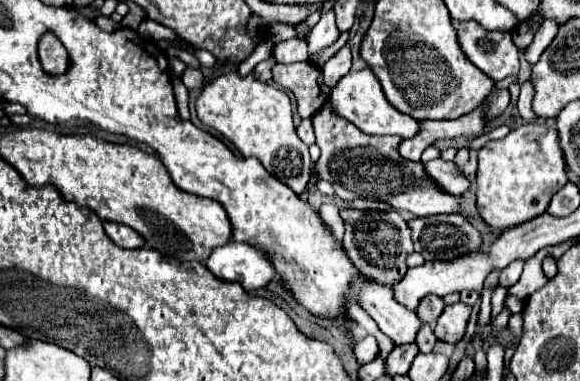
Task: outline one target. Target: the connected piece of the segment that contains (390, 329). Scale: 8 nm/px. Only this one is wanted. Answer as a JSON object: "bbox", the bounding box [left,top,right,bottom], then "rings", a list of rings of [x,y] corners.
{"bbox":[352,280,422,346],"rings":[[[356,280],[352,298],[376,320],[378,328],[396,346],[416,342],[422,320],[414,310],[408,310],[394,300],[390,286],[380,286],[370,280]]]}

